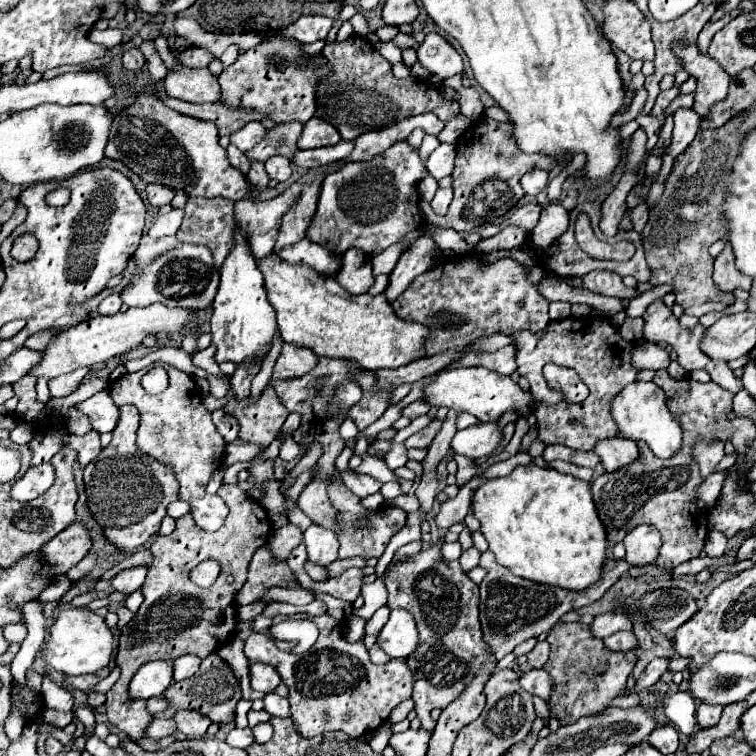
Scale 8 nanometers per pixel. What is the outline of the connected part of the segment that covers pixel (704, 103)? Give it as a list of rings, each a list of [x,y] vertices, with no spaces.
[[[675,44],[675,54],[683,60],[683,68],[693,78],[697,78],[695,104],[693,104],[697,114],[707,114],[715,102],[721,102],[727,98],[731,78],[711,56],[701,54],[695,44],[687,48],[683,48],[681,44]]]

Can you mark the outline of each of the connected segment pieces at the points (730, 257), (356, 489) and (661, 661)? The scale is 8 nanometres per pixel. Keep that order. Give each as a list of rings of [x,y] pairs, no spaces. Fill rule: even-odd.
[[[725,244],[723,252],[715,258],[713,280],[721,290],[727,292],[733,292],[735,288],[743,288],[743,290],[751,288],[751,278],[735,268],[735,254],[729,248],[729,244]]]
[[[343,472],[341,478],[343,478],[343,484],[345,484],[353,494],[357,494],[359,498],[365,498],[365,496],[369,496],[369,494],[375,494],[375,492],[383,486],[379,480],[375,480],[375,478],[371,478],[371,476],[365,476],[365,474],[355,476],[355,474],[351,474],[351,472]]]
[[[655,658],[655,660],[651,660],[649,666],[645,668],[645,672],[641,674],[639,682],[635,684],[633,692],[639,692],[639,690],[643,690],[643,688],[653,686],[653,684],[661,678],[661,674],[665,674],[665,672],[669,670],[669,660],[671,660],[671,658]]]

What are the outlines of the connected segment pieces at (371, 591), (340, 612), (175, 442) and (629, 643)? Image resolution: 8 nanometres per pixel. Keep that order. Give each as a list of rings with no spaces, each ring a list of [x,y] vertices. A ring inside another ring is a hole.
[[[381,576],[379,580],[375,580],[371,584],[363,584],[361,596],[363,596],[365,604],[363,604],[361,610],[355,612],[357,616],[369,620],[375,614],[377,608],[381,608],[383,604],[387,604],[387,588],[385,588],[385,582],[383,580],[385,580],[385,576]]]
[[[315,593],[315,599],[324,601],[327,605],[327,613],[334,619],[341,621],[352,613],[352,604],[329,594]]]
[[[165,366],[165,368],[169,374],[169,388],[165,392],[153,396],[143,390],[141,378],[149,370],[143,368],[139,372],[125,374],[119,380],[111,382],[109,396],[118,407],[123,404],[133,404],[139,408],[141,424],[137,430],[137,448],[141,452],[147,452],[157,462],[173,468],[173,474],[181,486],[179,500],[191,504],[191,514],[197,526],[201,526],[203,530],[219,530],[227,516],[227,506],[219,496],[207,494],[205,488],[213,472],[223,464],[225,442],[211,420],[211,412],[201,402],[201,392],[195,380],[173,366]]]
[[[623,630],[623,632],[615,632],[607,638],[603,638],[603,644],[611,650],[617,650],[617,652],[627,652],[627,650],[633,650],[637,646],[637,638],[631,630]]]

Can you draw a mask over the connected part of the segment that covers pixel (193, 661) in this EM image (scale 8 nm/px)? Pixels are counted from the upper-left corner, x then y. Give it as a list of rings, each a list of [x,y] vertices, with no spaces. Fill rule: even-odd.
[[[179,656],[175,660],[175,670],[173,670],[173,680],[185,680],[191,678],[199,670],[199,656]]]

